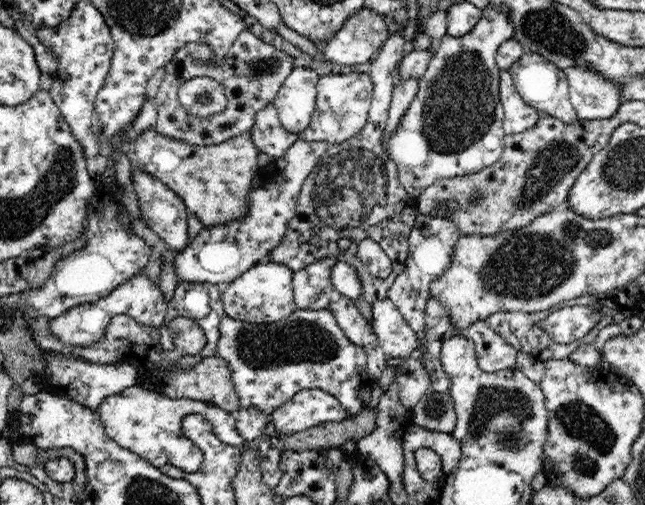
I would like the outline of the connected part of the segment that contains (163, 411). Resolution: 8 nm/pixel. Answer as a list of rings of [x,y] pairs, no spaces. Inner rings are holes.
[[[132,386],[119,394],[106,397],[97,413],[105,433],[122,448],[136,453],[152,466],[170,465],[184,472],[196,472],[203,463],[203,452],[182,434],[181,422],[187,414],[202,414],[210,421],[214,434],[224,444],[240,446],[245,440],[235,425],[235,415],[215,405],[190,398],[170,399],[154,391]]]

